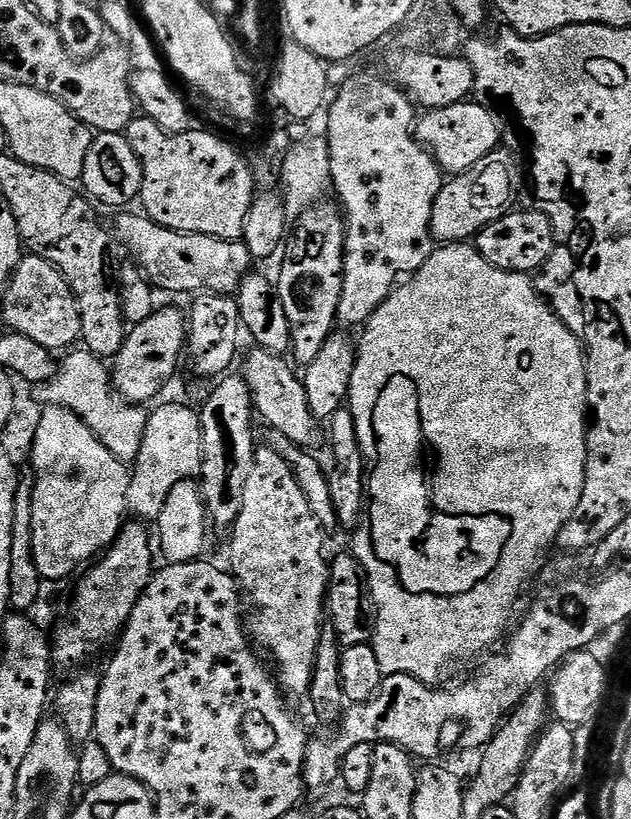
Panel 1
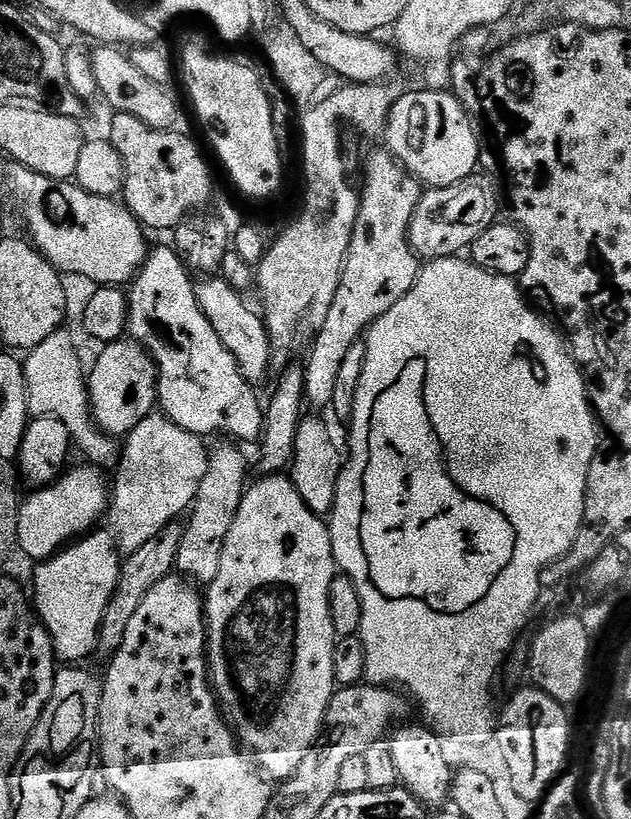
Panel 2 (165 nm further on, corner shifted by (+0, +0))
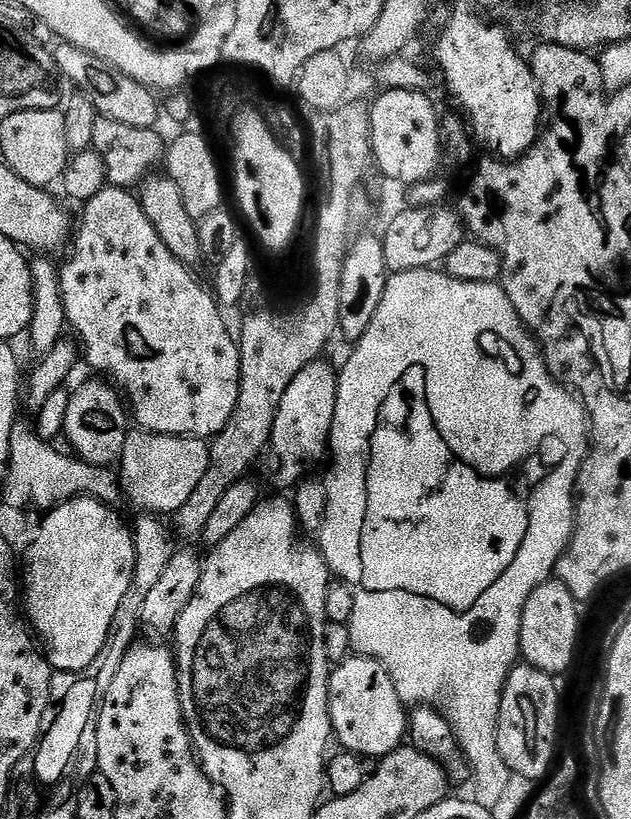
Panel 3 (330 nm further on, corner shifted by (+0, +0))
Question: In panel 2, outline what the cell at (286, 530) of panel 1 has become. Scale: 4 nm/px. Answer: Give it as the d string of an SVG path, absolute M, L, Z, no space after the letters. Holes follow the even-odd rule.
M264 474L259 478L261 480L257 484L249 483L247 485L234 522L230 526L230 534L226 534L224 539L222 566L218 566L218 578L214 578L214 582L207 585L206 588L206 599L204 600L206 655L208 657L208 678L212 691L216 694L216 703L220 705L221 713L228 721L228 727L235 732L237 741L245 749L253 748L256 751L254 760L262 769L263 775L273 781L276 779L276 782L283 782L296 773L298 766L302 766L302 758L306 758L306 754L320 737L320 728L324 725L324 715L332 701L332 693L338 688L334 668L334 654L338 637L334 630L334 622L330 618L330 602L328 601L330 586L333 578L338 575L338 569L332 553L332 533L329 525L321 517L315 516L306 506L306 502L302 502L302 494L298 494L291 479L284 474Z

